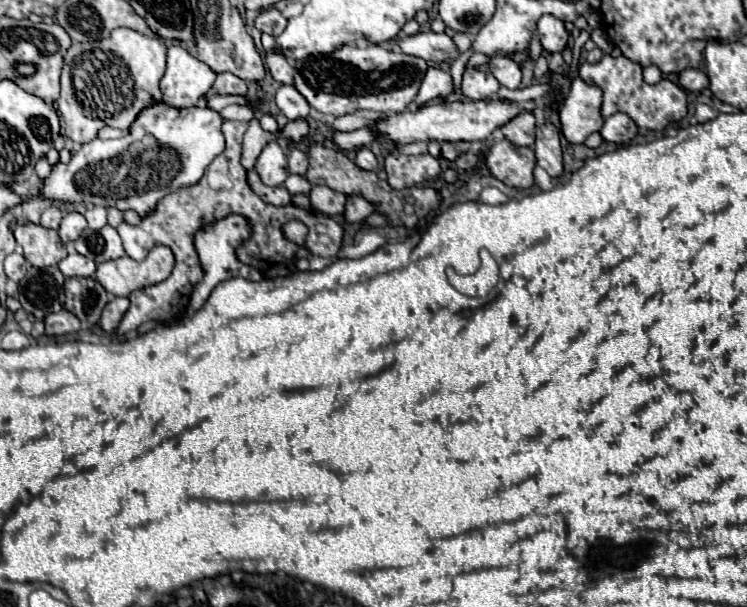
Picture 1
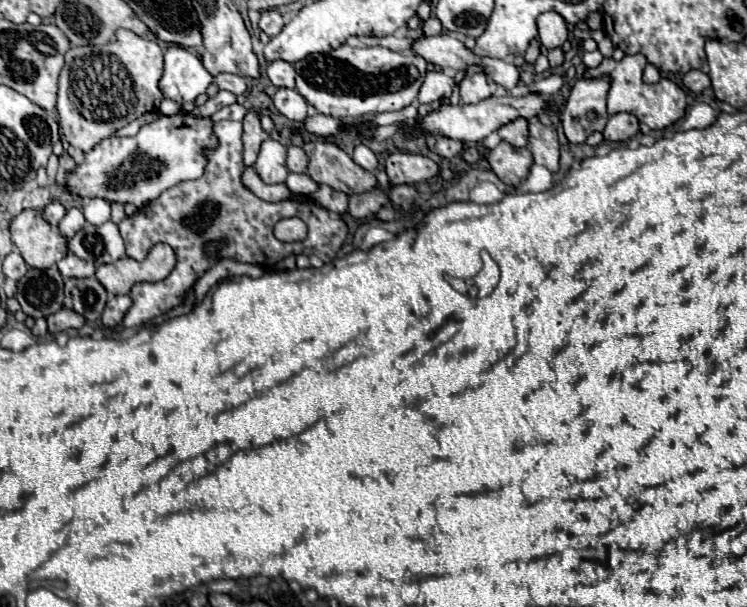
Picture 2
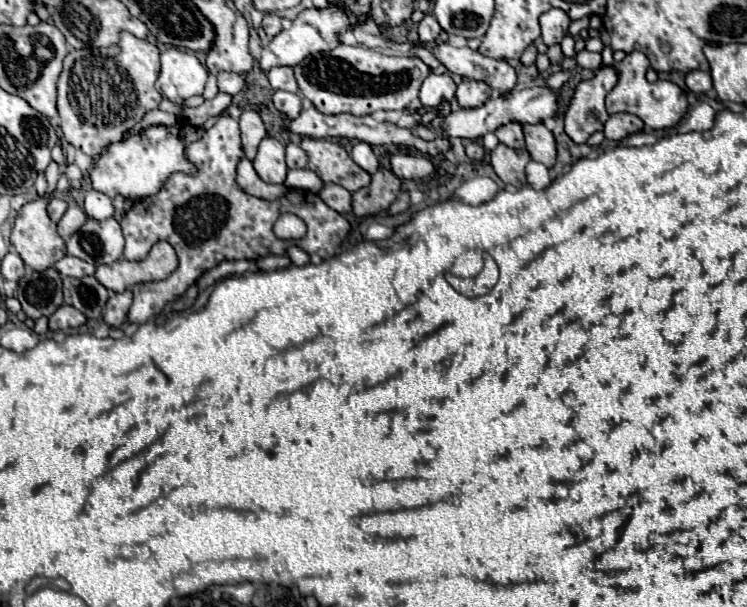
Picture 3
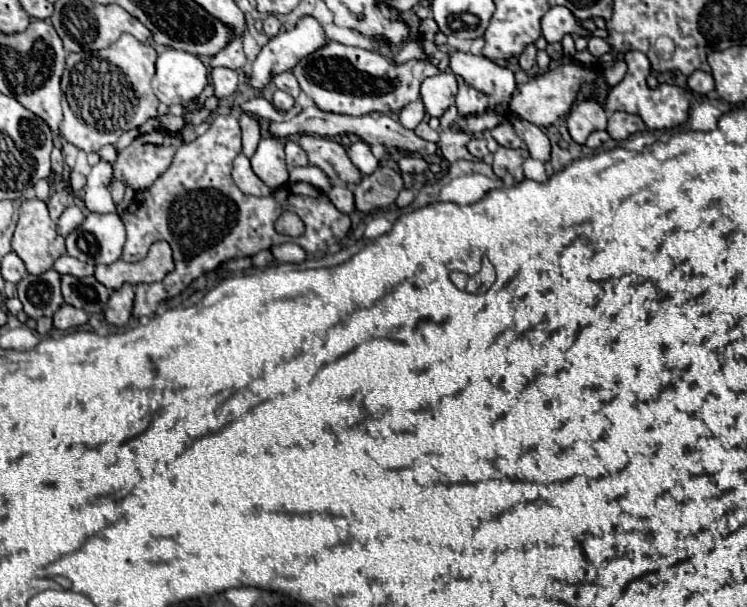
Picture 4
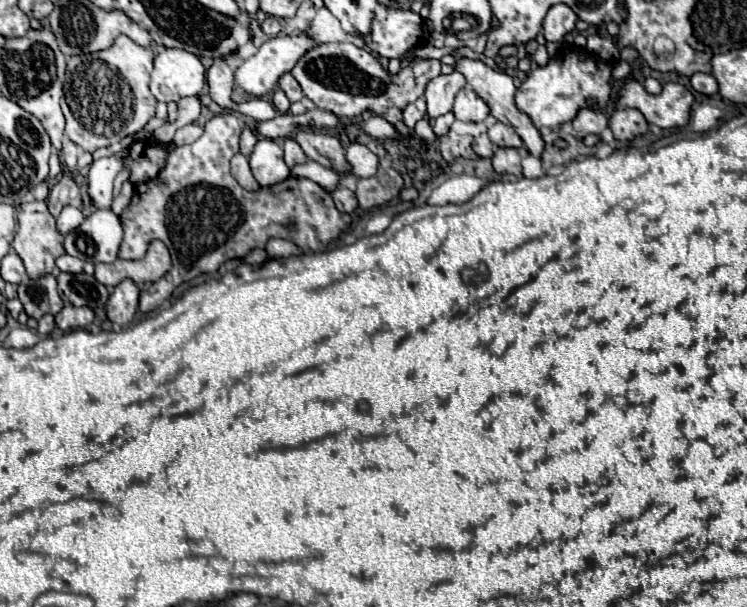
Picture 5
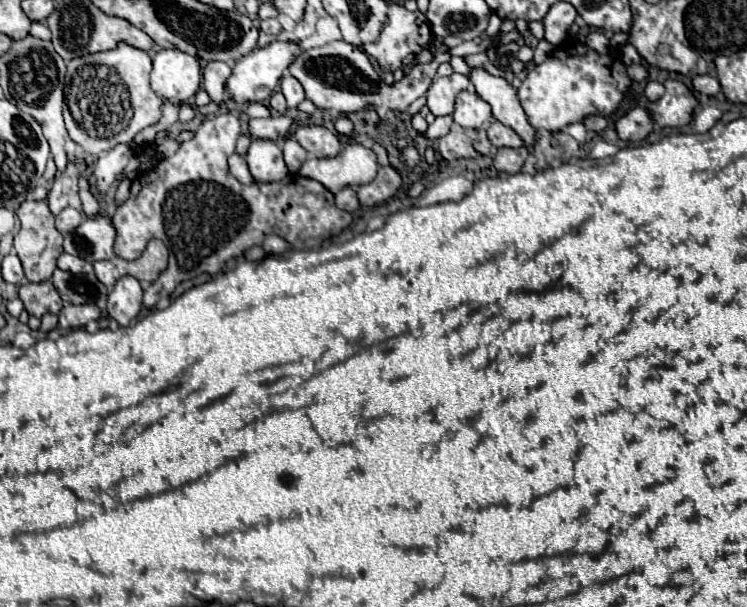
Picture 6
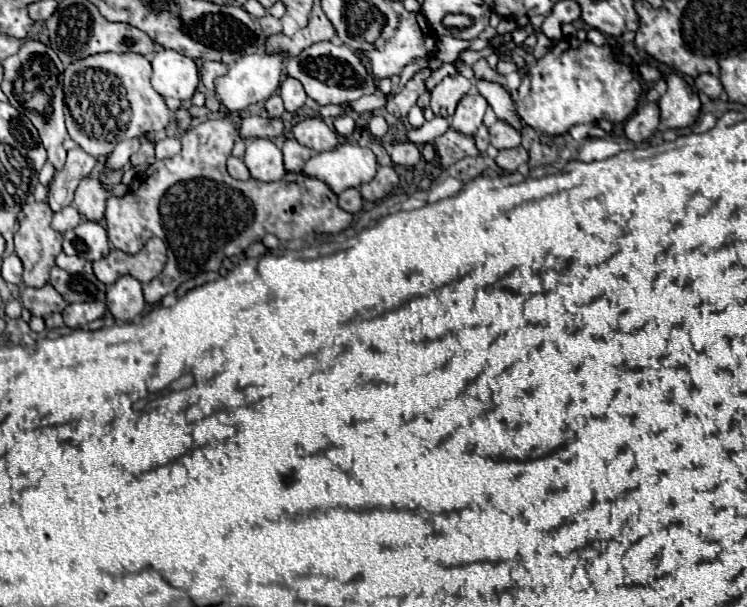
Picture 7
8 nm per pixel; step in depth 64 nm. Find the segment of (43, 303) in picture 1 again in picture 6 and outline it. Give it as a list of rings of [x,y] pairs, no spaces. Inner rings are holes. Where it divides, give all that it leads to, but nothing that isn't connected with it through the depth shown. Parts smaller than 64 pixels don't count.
[[[50,280],[40,282],[40,284],[28,282],[28,284],[20,286],[20,298],[24,302],[26,312],[36,318],[40,318],[48,312],[58,314],[62,310],[62,298]]]

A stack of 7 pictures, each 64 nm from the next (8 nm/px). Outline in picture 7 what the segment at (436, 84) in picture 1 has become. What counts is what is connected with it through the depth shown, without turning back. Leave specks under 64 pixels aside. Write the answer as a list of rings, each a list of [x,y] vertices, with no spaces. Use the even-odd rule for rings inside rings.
[[[462,74],[446,76],[434,90],[432,90],[432,112],[442,118],[450,118],[456,110],[456,104],[468,94],[472,82]]]

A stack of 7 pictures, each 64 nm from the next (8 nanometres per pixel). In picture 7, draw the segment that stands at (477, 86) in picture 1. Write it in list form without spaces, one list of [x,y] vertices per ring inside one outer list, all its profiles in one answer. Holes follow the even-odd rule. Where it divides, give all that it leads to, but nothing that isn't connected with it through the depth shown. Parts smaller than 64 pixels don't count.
[[[472,88],[468,92],[468,96],[464,96],[464,100],[460,100],[460,104],[452,116],[454,130],[464,136],[474,136],[478,126],[482,124],[486,106],[488,106],[488,102],[484,100],[484,96],[480,96],[480,92],[476,88]]]

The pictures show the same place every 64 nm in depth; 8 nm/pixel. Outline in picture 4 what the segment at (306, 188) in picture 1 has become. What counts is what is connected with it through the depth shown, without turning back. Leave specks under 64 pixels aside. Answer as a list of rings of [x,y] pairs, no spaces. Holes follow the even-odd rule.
[[[296,166],[290,170],[290,182],[308,182],[322,192],[330,190],[330,178],[318,166]]]

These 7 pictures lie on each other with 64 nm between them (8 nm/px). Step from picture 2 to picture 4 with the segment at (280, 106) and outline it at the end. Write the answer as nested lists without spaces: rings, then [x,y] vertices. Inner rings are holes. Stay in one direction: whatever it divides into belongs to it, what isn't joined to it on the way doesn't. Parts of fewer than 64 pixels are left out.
[[[276,90],[276,92],[274,92],[274,106],[276,106],[276,110],[280,110],[280,112],[288,112],[288,110],[294,106],[294,100],[292,100],[292,96],[288,96],[286,92]]]

